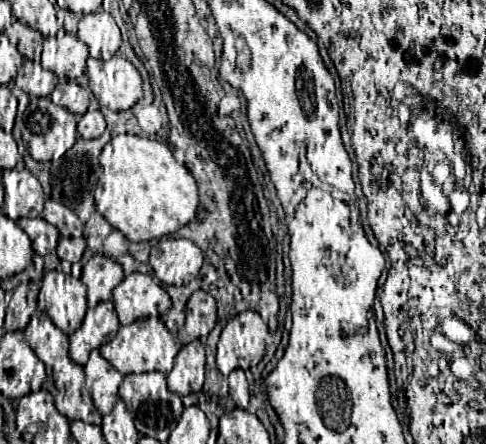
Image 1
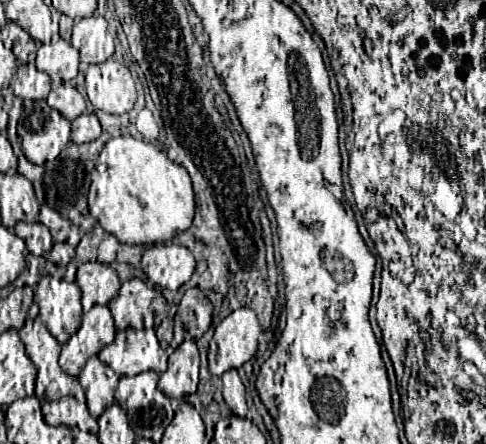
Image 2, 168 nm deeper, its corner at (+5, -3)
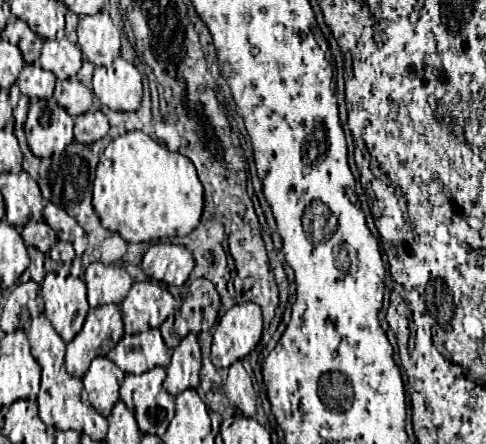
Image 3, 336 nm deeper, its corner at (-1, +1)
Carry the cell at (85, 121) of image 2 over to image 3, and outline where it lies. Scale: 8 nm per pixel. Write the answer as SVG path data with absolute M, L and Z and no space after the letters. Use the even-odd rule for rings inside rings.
M96 110L96 112L86 112L76 116L74 124L74 140L82 144L92 144L108 134L108 118Z

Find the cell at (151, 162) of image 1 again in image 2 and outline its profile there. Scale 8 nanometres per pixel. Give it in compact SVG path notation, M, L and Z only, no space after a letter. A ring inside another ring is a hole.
M126 134L104 144L90 184L88 206L100 226L122 244L154 244L172 240L190 228L194 218L194 192L184 166L168 160L154 144Z

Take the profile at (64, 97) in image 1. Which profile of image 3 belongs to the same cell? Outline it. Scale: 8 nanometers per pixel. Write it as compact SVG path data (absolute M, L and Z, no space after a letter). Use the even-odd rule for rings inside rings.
M76 78L72 80L58 80L56 90L54 90L54 100L66 108L70 116L80 116L90 110L94 94L90 88L86 88L82 82Z

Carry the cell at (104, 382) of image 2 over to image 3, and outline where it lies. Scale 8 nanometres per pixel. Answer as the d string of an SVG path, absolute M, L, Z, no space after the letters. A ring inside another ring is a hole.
M98 356L92 360L92 364L82 380L84 380L84 388L88 392L90 404L102 416L108 416L112 406L120 400L118 388L124 380L124 372L112 360Z

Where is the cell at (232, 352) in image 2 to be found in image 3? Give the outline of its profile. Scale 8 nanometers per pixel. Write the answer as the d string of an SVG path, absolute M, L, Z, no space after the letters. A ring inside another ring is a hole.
M254 302L236 304L218 322L212 338L212 364L228 368L246 358L262 336L262 312Z

